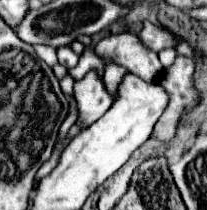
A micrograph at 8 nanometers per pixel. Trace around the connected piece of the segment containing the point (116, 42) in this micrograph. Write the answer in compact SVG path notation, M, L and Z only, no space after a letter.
M121 32L103 38L95 46L95 54L103 60L103 64L117 64L137 74L147 82L155 82L161 72L161 62L157 52L147 50L135 34Z

